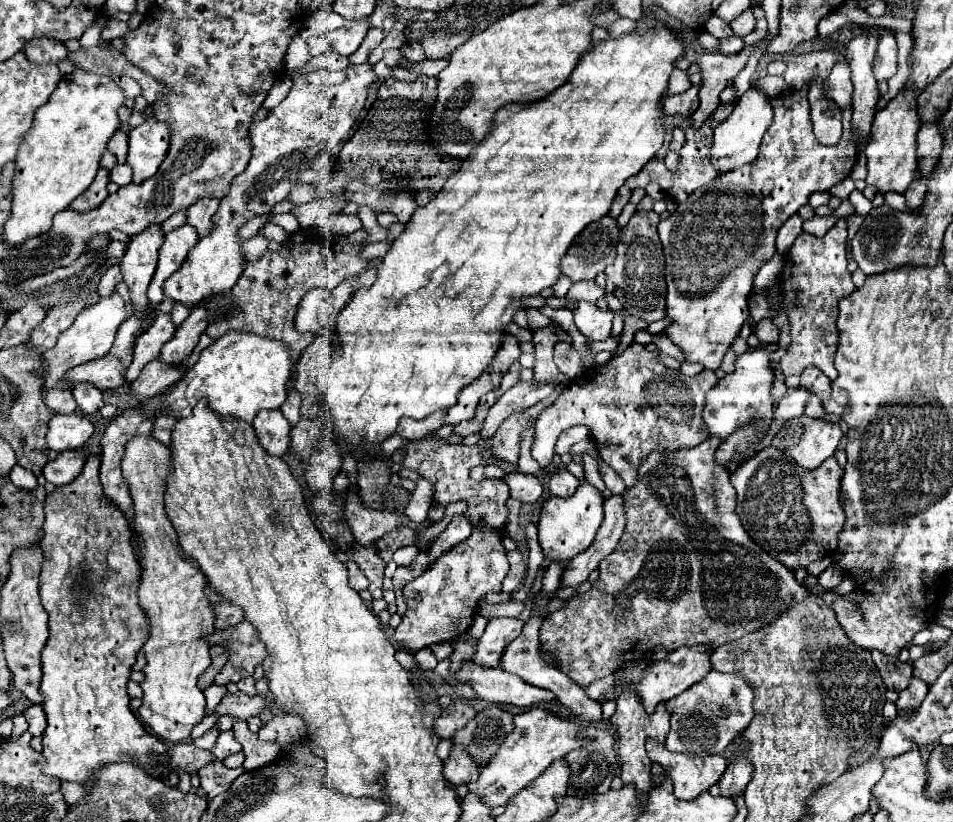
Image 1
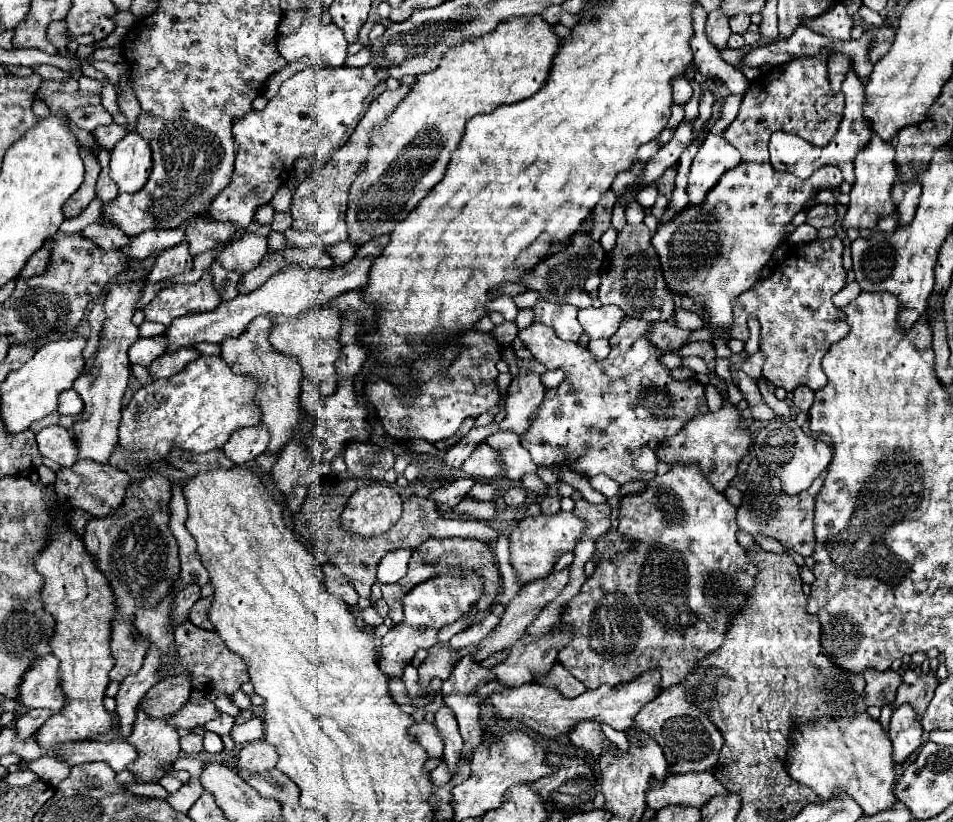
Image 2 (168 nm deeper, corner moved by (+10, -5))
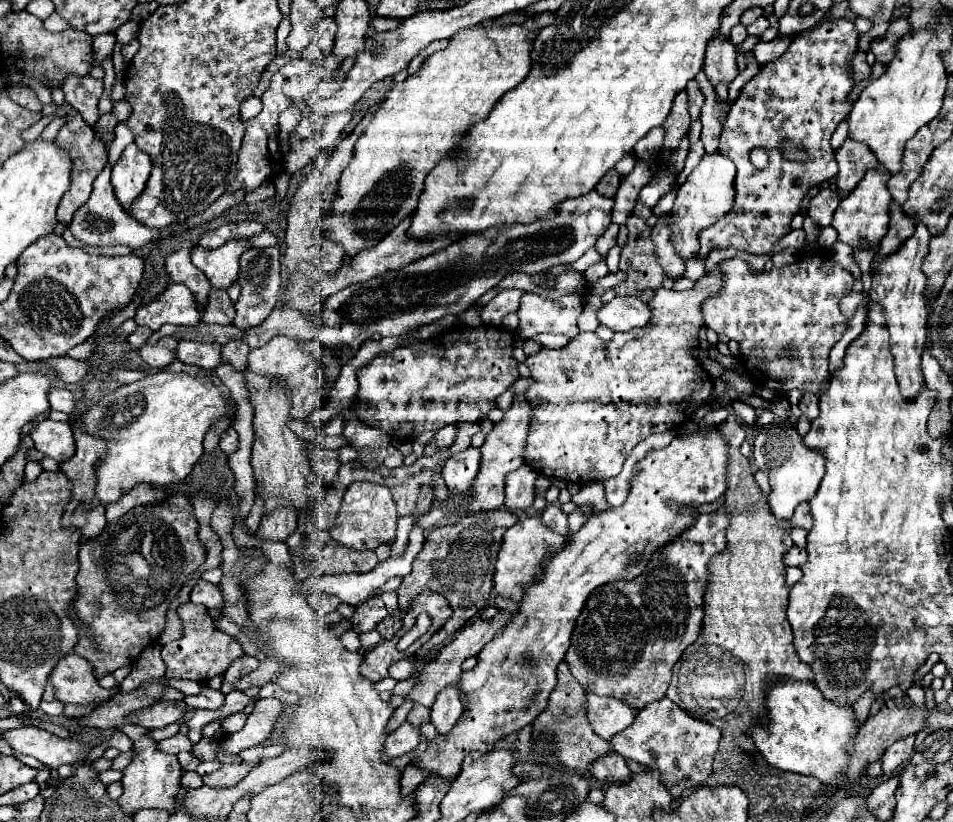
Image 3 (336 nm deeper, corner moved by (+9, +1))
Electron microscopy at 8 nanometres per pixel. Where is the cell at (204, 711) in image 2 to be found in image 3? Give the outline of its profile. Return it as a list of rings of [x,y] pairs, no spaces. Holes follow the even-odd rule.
[[[156,702],[148,712],[134,712],[128,722],[136,726],[144,726],[148,730],[152,728],[166,728],[172,722],[178,722],[184,716],[184,710],[176,708],[172,702]]]

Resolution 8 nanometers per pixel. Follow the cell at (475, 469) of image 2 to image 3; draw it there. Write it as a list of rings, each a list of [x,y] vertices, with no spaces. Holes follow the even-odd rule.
[[[466,448],[460,454],[454,454],[446,460],[442,468],[442,478],[450,494],[464,494],[470,490],[480,468],[480,448]]]

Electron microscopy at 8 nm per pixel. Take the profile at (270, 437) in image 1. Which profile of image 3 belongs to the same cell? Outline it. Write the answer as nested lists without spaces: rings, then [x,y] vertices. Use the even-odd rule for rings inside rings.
[[[232,426],[220,436],[220,450],[224,454],[232,454],[238,450],[238,432]]]

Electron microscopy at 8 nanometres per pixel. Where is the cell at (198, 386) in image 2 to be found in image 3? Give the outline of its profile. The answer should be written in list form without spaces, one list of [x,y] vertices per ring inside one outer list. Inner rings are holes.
[[[164,370],[148,374],[138,382],[118,386],[116,390],[102,396],[96,404],[92,404],[92,408],[88,408],[88,416],[74,416],[74,426],[78,424],[78,420],[84,420],[84,428],[88,428],[92,436],[100,436],[108,442],[108,452],[104,460],[96,464],[96,494],[90,508],[96,508],[98,504],[106,506],[110,502],[116,502],[120,496],[124,496],[124,492],[128,492],[128,488],[134,488],[140,482],[154,486],[170,486],[174,482],[184,480],[204,452],[204,434],[222,416],[230,416],[230,406],[224,404],[212,382],[198,382],[196,378],[184,372]]]

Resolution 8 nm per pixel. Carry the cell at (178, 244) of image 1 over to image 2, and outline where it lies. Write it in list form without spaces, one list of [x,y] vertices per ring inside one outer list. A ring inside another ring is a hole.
[[[181,242],[169,250],[163,250],[155,262],[153,262],[153,268],[149,272],[149,278],[147,282],[149,284],[159,284],[171,276],[177,276],[177,274],[185,274],[193,268],[193,258],[189,254],[189,248],[187,248],[187,242]]]

